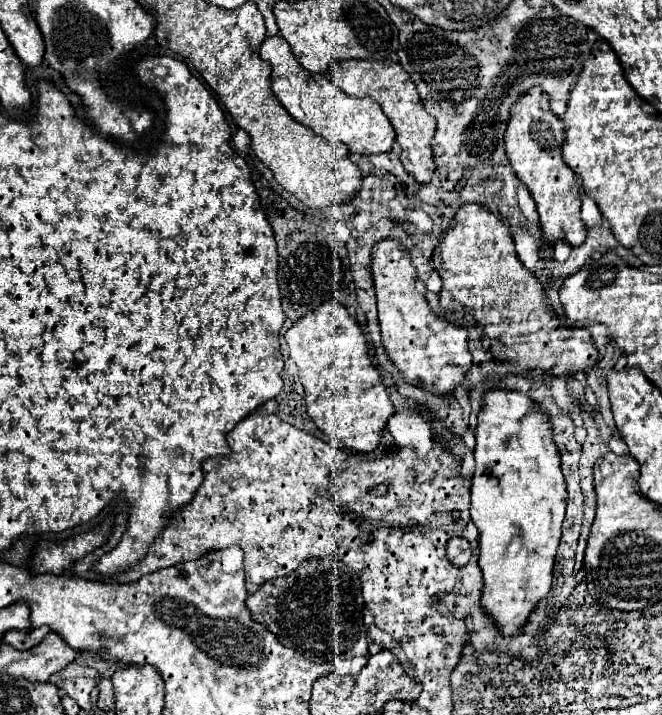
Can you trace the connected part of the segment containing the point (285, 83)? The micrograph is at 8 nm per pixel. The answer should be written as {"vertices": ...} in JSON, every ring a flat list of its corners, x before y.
{"vertices":[[268,36,260,48,260,56,272,64,272,92,300,124,308,126,326,140,346,144,348,150,358,156,378,156,392,150,392,144,396,142,394,128,380,110,380,104,376,104,372,98,352,98,332,80,316,80,296,62,290,44,282,36]]}

